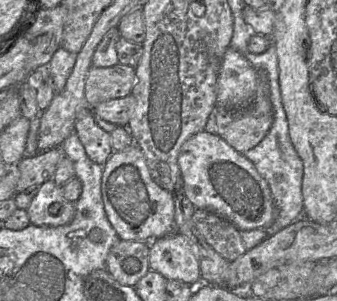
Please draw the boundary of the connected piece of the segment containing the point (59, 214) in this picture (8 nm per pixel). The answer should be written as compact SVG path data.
M54 181L40 185L37 195L27 208L30 224L58 227L69 224L75 216L74 203L63 196L61 186Z

